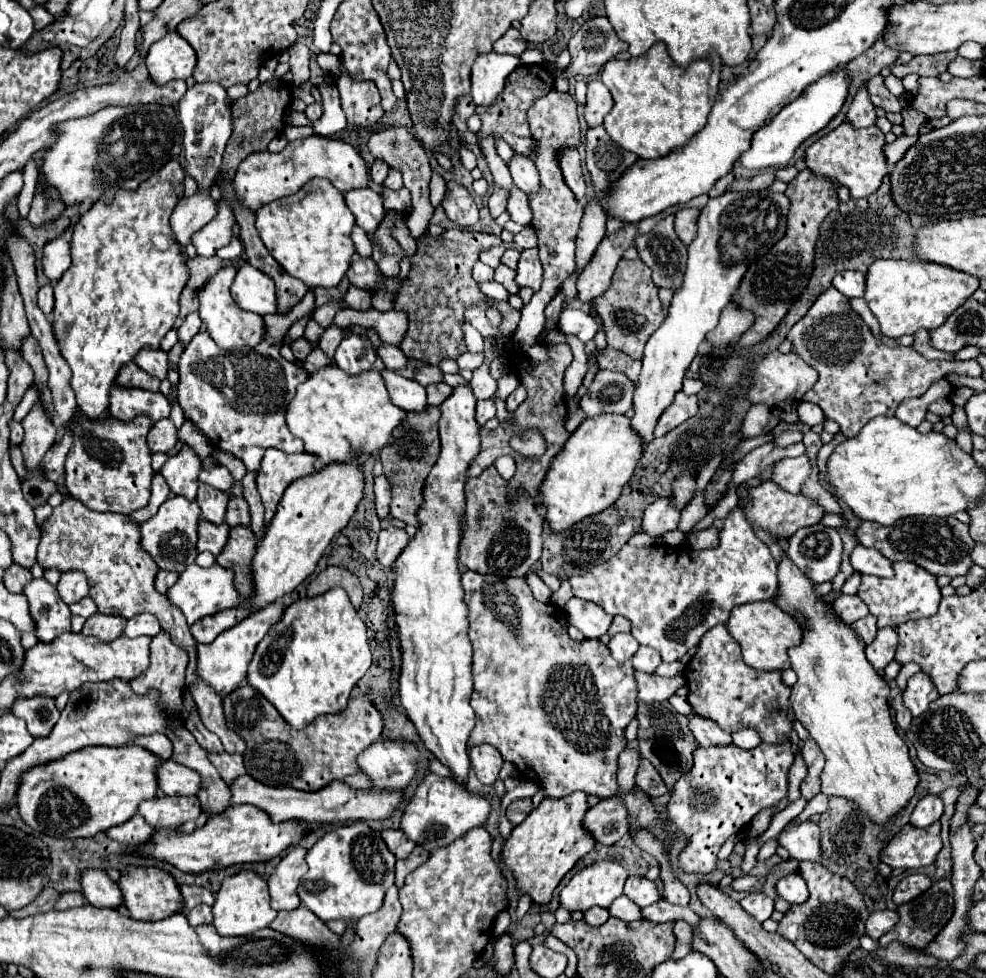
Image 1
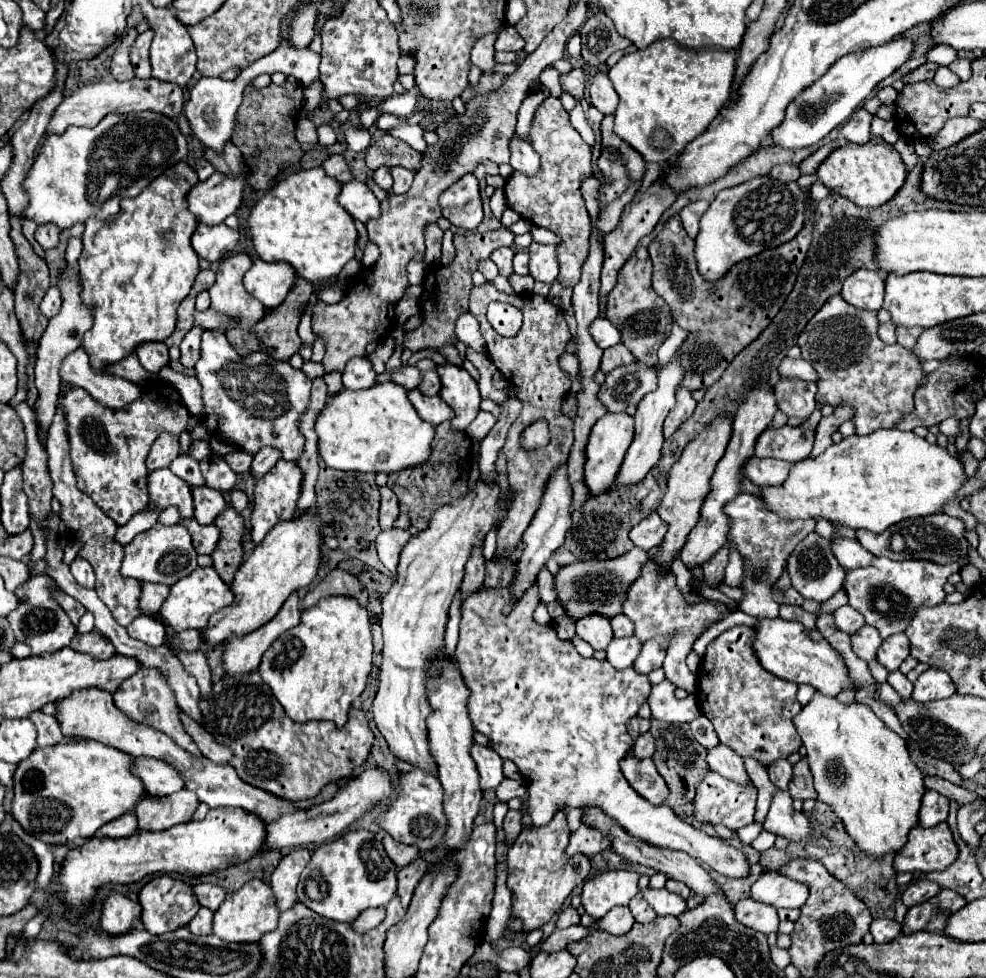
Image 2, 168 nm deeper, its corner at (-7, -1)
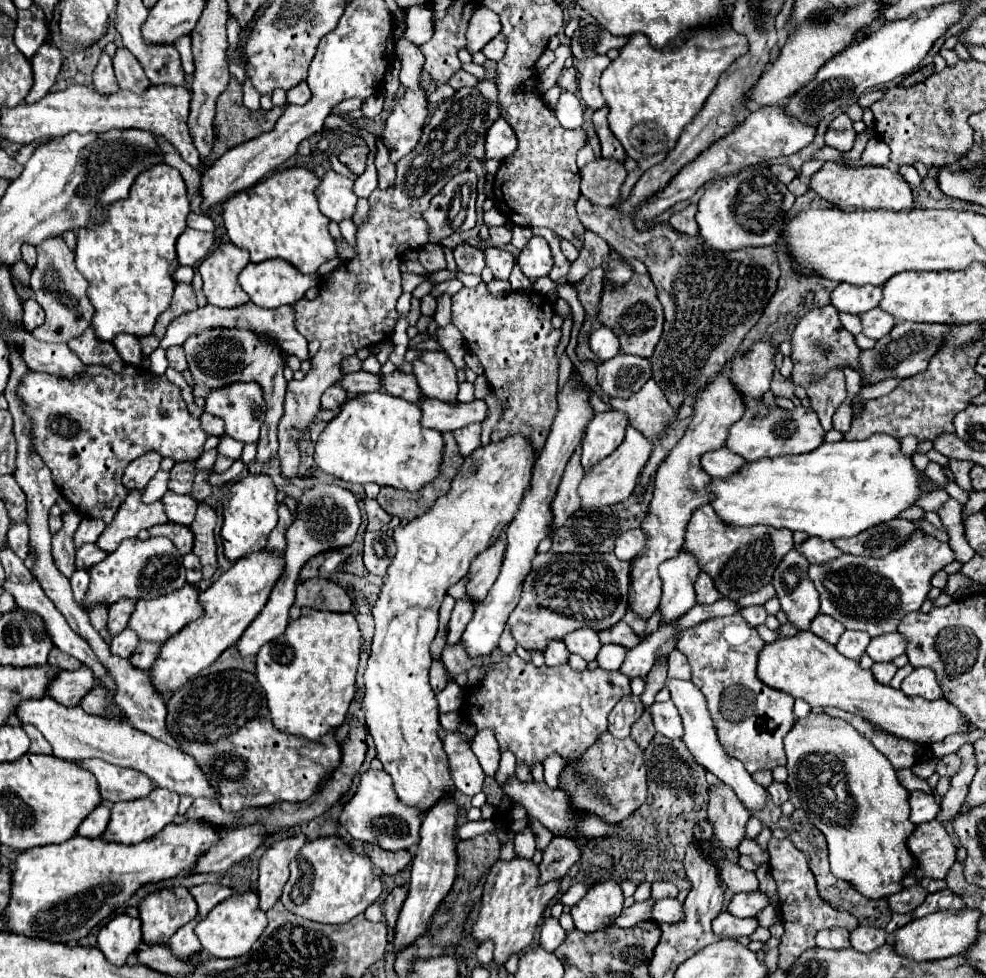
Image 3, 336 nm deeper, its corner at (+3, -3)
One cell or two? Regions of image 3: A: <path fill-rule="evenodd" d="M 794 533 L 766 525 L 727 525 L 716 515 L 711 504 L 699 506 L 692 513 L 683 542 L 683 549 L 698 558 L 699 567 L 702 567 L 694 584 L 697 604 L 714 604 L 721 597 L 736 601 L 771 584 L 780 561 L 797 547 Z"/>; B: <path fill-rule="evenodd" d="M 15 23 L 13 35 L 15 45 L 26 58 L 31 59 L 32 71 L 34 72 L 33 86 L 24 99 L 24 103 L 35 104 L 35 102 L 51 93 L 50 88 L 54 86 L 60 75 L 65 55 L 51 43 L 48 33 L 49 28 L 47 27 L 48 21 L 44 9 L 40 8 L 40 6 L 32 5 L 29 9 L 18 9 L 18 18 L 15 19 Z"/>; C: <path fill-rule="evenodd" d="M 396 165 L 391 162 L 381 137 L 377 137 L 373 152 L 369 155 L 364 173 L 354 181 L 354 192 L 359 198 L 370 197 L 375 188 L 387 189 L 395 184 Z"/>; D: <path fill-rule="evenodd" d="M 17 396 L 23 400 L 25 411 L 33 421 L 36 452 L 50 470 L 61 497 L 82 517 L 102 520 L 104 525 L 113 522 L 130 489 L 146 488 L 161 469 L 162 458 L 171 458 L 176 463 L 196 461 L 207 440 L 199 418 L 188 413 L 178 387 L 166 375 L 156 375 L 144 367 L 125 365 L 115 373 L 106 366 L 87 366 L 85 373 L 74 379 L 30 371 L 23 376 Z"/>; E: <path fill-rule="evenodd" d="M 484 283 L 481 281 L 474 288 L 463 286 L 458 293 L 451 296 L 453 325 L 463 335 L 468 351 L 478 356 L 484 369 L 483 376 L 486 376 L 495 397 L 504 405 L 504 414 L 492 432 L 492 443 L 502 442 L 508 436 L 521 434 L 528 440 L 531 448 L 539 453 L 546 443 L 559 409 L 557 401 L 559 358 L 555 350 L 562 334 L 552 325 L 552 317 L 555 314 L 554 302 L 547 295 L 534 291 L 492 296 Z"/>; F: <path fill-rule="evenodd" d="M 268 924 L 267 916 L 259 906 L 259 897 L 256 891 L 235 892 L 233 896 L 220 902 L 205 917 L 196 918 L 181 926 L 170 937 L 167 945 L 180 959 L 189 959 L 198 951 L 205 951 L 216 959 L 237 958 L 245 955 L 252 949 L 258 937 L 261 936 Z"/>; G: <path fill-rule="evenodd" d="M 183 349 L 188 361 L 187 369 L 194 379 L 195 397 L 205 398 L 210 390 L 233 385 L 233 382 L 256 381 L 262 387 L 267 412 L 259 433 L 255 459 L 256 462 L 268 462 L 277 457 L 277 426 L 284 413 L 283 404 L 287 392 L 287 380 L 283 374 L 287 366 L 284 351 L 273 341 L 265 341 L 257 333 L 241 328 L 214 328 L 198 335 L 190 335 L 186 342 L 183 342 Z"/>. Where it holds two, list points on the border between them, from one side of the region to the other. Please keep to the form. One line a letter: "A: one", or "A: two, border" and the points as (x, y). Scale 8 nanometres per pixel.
A: two, border (702, 571), (711, 578), (714, 587), (721, 596)
B: two, border (48, 36), (31, 55), (31, 59)
C: two, border (373, 151), (375, 169), (378, 187)
D: two, border (163, 457), (155, 450), (146, 451), (136, 457), (123, 470), (121, 478), (128, 491)
E: one
F: two, border (199, 919), (193, 931), (203, 950)
G: one

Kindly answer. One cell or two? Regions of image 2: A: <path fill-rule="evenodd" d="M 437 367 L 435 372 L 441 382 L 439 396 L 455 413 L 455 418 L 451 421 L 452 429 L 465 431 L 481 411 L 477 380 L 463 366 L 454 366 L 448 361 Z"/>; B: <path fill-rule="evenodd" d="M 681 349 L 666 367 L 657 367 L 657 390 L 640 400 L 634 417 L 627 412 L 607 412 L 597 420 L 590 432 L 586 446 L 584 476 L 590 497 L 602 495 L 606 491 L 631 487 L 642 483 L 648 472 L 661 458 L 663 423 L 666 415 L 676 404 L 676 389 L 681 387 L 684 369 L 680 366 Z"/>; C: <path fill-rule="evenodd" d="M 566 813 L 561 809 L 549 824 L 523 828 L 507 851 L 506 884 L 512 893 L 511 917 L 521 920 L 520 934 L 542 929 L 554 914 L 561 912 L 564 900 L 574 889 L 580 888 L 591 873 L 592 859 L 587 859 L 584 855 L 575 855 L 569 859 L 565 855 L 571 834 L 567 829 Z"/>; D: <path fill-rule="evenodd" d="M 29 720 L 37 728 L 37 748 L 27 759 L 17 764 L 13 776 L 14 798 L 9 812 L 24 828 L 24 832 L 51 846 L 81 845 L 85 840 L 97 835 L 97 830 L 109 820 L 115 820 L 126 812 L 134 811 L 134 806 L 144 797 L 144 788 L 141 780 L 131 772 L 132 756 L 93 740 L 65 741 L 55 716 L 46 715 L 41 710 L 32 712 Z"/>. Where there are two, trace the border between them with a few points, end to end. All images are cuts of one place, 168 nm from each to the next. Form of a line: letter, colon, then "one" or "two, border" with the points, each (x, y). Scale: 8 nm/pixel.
A: one
B: two, border (634, 417), (633, 437), (609, 490)
C: one
D: two, border (64, 741), (53, 745), (37, 747)

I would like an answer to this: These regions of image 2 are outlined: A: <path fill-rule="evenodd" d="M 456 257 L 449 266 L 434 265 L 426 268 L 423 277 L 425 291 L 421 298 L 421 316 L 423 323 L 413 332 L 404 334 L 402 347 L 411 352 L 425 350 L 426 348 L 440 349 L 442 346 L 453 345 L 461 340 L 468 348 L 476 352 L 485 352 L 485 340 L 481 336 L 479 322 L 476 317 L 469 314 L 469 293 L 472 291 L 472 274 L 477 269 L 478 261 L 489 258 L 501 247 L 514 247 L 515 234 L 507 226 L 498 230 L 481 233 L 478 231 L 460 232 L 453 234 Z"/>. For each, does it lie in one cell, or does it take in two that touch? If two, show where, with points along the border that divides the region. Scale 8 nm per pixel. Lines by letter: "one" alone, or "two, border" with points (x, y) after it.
A: two, border (466, 312), (462, 313), (454, 322), (454, 333), (457, 339)

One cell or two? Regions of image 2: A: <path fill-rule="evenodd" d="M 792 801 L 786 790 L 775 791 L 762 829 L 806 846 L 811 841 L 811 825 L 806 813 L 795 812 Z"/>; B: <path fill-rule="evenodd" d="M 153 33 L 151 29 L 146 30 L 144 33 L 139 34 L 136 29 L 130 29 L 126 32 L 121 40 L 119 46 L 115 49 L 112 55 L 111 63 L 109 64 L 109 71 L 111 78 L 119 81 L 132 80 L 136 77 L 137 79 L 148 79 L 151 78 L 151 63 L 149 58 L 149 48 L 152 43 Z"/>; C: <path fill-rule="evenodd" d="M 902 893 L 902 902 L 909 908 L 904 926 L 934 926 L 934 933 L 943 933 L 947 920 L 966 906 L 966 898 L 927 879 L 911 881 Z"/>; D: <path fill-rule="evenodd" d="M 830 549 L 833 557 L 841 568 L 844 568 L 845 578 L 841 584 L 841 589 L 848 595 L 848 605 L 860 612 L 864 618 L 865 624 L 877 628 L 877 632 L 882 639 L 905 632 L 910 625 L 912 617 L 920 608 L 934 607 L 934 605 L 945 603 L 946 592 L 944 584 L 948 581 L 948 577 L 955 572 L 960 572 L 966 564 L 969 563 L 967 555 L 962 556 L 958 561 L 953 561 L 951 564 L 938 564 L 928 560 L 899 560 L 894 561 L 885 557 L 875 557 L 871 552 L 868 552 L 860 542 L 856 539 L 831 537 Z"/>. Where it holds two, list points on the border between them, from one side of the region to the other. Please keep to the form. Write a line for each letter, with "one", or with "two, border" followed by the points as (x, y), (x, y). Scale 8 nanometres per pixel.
A: one
B: two, border (139, 34), (128, 53), (128, 59), (135, 76)
C: two, border (941, 889), (926, 901), (913, 905), (909, 909)
D: two, border (875, 558), (868, 564), (849, 568), (845, 571)

